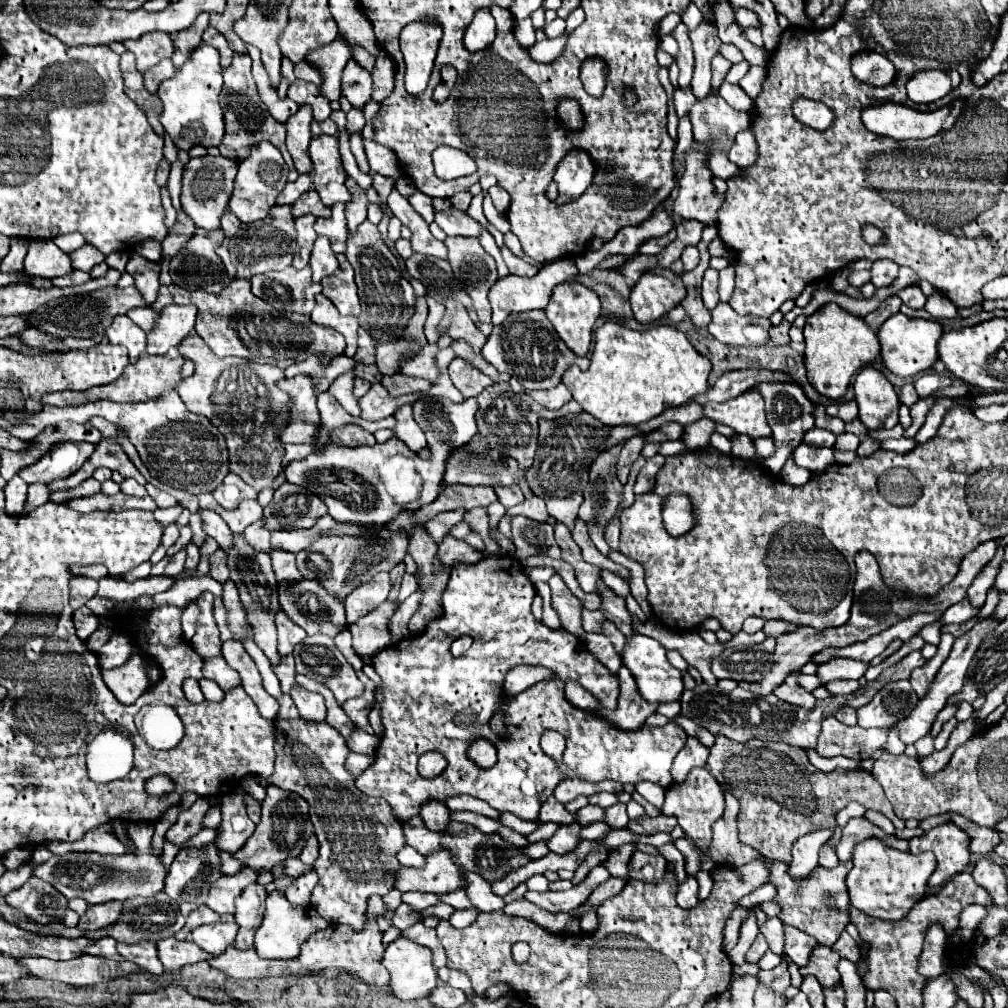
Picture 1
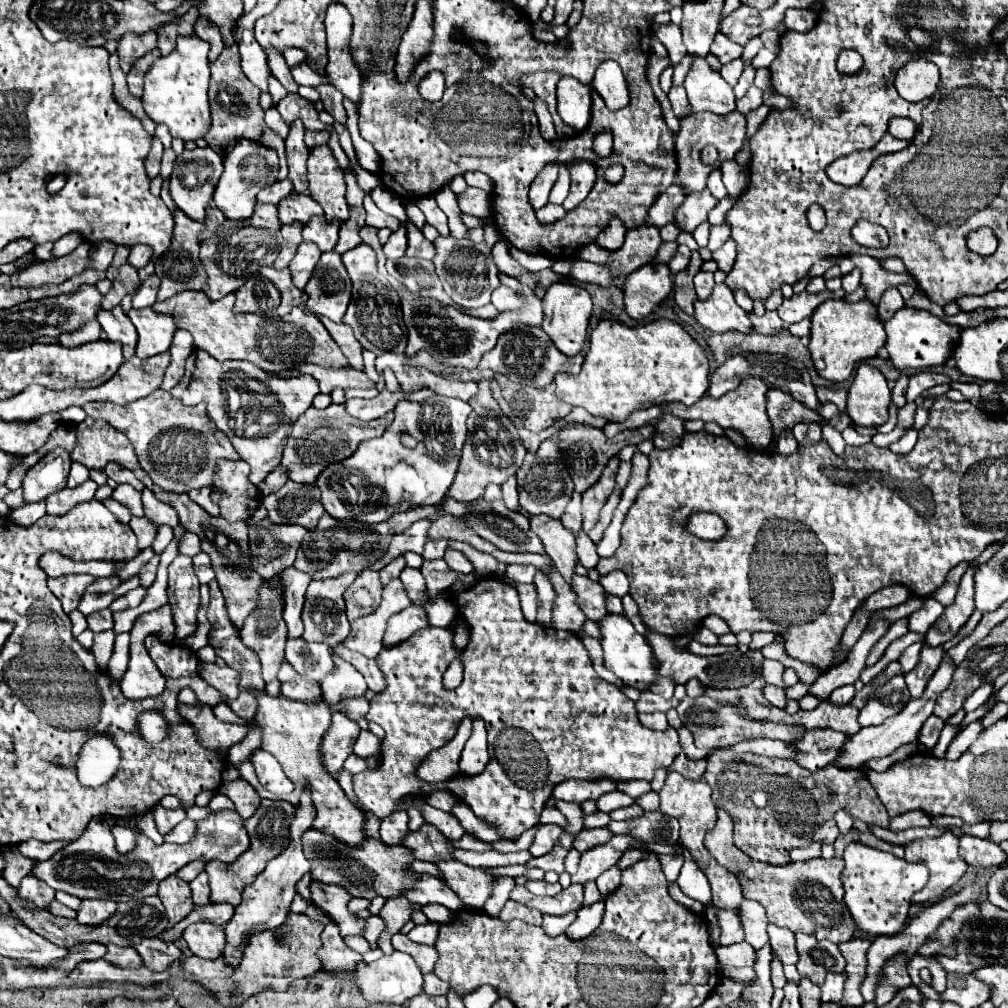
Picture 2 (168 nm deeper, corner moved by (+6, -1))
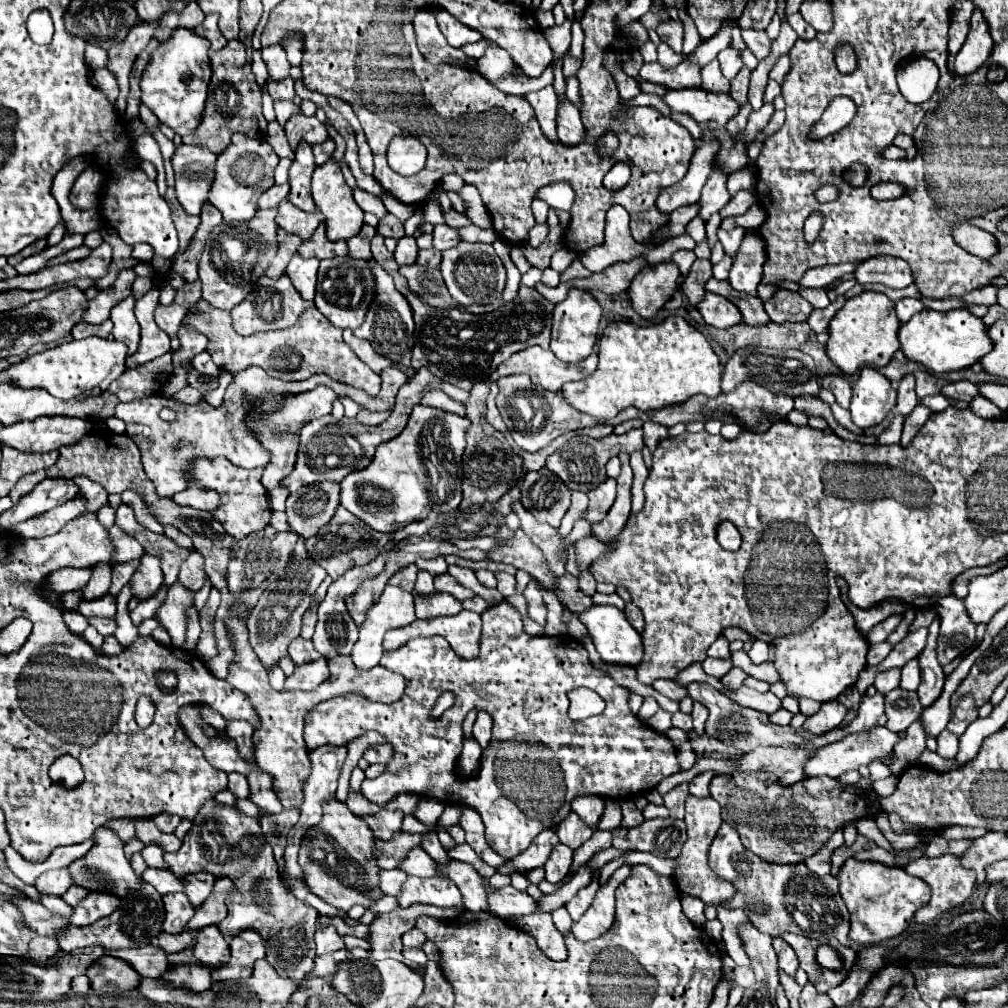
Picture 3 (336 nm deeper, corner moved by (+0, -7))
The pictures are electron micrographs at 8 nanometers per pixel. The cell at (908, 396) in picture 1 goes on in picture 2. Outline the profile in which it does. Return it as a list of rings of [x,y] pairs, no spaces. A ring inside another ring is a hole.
[[[902,375],[898,381],[896,381],[896,385],[894,385],[894,389],[892,389],[892,403],[894,405],[898,405],[898,407],[904,407],[906,405],[906,387],[908,387],[908,377],[906,375]]]

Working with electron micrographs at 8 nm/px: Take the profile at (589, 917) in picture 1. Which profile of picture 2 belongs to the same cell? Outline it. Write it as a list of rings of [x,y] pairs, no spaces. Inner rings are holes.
[[[588,881],[588,883],[584,885],[584,903],[582,903],[582,907],[592,905],[592,903],[596,903],[596,901],[600,901],[600,899],[602,899],[602,895],[598,893],[596,883],[594,883],[594,881]]]

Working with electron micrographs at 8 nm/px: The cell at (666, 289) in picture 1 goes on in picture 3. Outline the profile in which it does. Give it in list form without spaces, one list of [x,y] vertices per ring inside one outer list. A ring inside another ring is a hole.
[[[672,261],[646,265],[628,289],[634,311],[644,319],[652,319],[678,289],[678,277],[680,271]]]

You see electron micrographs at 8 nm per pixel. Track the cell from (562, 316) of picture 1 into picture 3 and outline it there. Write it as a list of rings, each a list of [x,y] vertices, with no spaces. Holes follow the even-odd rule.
[[[570,289],[568,297],[562,303],[556,303],[556,309],[554,309],[552,341],[550,341],[552,353],[566,363],[578,363],[578,361],[586,359],[592,353],[594,343],[596,343],[600,315],[602,315],[602,309],[600,309],[598,301],[592,297],[592,293],[580,291],[580,289]]]

